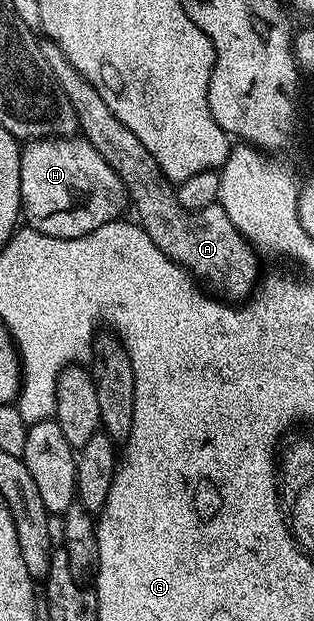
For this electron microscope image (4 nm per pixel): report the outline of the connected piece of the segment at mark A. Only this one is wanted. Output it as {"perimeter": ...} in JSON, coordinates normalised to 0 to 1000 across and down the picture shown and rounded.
{"perimeter":[[[134,63],[121,74],[178,134],[204,147],[204,153],[217,153],[217,166],[229,166],[258,219],[293,238],[318,243],[331,262],[344,262],[344,269],[369,275],[369,282],[401,300],[420,337],[439,341],[436,361],[449,362],[471,385],[484,385],[484,391],[497,391],[497,398],[510,398],[510,404],[522,404],[535,417],[557,420],[576,433],[640,454],[672,473],[717,475],[732,481],[793,473],[828,452],[825,409],[739,359],[720,335],[691,327],[621,338],[573,333],[557,293],[538,291],[516,280],[516,271],[494,266],[471,237],[459,237],[459,230],[446,230],[446,224],[433,224],[433,217],[420,217],[420,211],[408,211],[408,205],[395,205],[395,198],[382,198],[382,192],[357,185],[357,172],[331,166],[318,147],[306,147],[306,140],[293,140],[293,134],[280,134],[280,127],[268,127],[268,121],[255,121],[242,108],[229,108],[210,85],[191,82],[175,66]]]}

